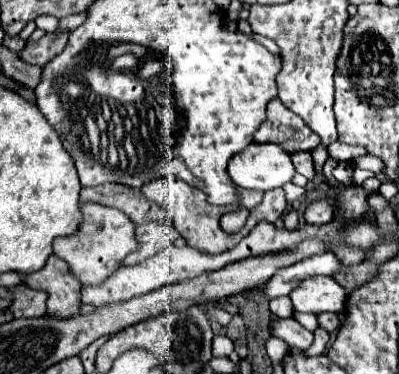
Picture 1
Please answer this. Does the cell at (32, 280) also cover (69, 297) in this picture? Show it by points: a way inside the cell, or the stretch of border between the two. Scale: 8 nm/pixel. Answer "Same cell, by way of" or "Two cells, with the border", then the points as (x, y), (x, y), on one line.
Same cell, by way of (70, 294)

